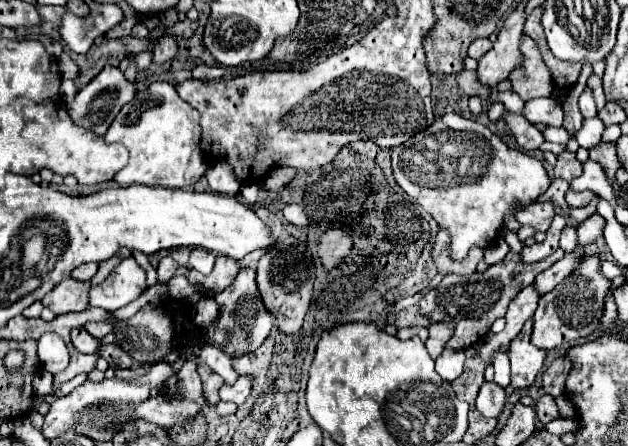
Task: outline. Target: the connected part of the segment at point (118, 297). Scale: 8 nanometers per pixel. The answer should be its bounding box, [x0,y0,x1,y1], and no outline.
[88,256,146,310]

